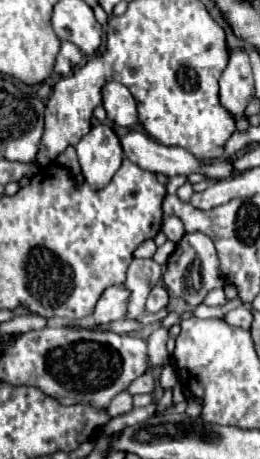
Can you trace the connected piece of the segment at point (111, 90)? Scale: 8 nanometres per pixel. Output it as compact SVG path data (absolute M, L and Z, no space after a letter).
M106 82L102 88L102 106L108 114L108 120L116 126L134 126L138 124L136 102L130 90L120 82Z

